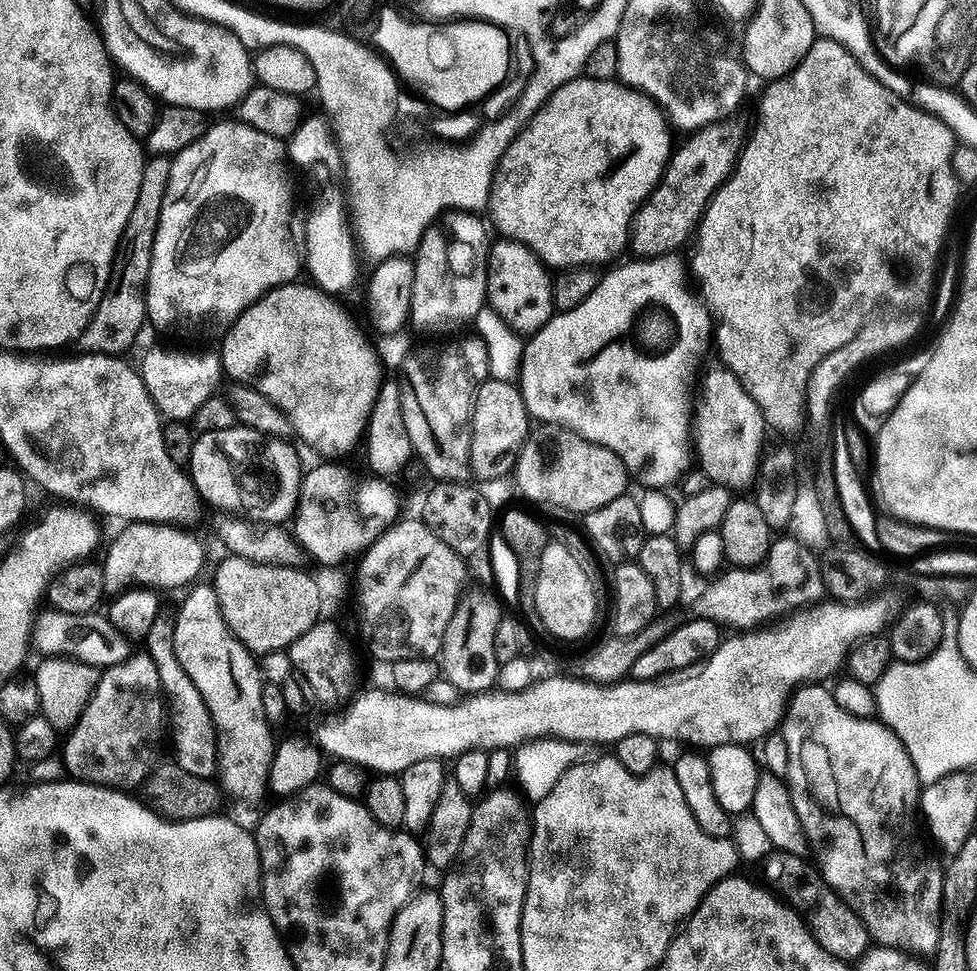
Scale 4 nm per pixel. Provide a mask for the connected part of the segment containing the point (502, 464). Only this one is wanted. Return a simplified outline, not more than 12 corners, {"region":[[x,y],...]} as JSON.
{"region":[[519,387],[476,391],[470,468],[484,480],[513,471],[530,435]]}

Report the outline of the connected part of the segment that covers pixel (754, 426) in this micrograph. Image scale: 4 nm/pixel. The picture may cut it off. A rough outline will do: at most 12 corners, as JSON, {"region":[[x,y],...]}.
{"region":[[735,376],[709,386],[694,456],[711,483],[761,471],[762,410]]}

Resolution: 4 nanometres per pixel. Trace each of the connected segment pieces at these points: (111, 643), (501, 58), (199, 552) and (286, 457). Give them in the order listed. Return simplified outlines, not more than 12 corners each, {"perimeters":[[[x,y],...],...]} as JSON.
{"perimeters":[[[53,606],[32,621],[41,657],[66,656],[103,670],[130,655],[96,610]],[[384,12],[380,44],[436,104],[474,102],[504,76],[488,24],[412,28]],[[132,522],[102,559],[105,586],[180,588],[204,568],[191,531]],[[201,431],[186,471],[205,505],[254,524],[296,515],[287,439]]]}

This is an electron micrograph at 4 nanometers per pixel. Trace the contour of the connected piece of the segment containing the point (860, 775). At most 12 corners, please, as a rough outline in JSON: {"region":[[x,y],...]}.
{"region":[[820,682],[782,721],[825,885],[879,947],[935,953],[944,868],[879,719]]}

